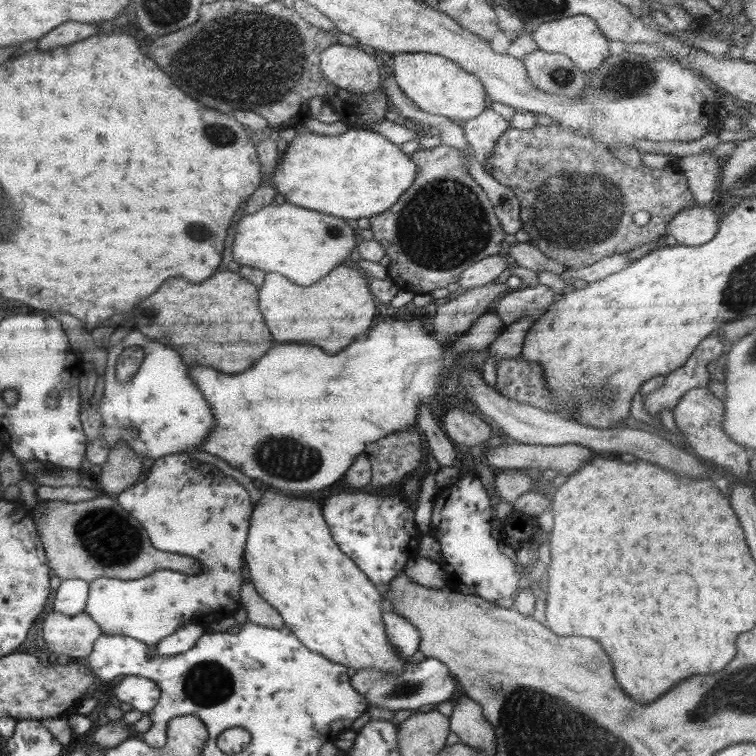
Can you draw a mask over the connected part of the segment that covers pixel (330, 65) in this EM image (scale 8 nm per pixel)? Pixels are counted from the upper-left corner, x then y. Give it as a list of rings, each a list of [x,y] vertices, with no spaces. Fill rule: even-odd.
[[[338,42],[320,53],[319,65],[325,79],[342,90],[356,94],[370,94],[382,88],[384,68],[378,55],[365,47],[344,46]]]

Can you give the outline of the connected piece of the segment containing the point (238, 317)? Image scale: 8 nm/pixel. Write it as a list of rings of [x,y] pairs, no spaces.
[[[229,269],[224,272],[216,272],[212,278],[208,278],[202,284],[190,284],[184,278],[170,278],[156,290],[156,294],[146,298],[144,302],[138,302],[136,310],[132,312],[132,318],[138,328],[134,331],[138,331],[154,341],[172,346],[184,358],[186,366],[204,364],[204,366],[212,366],[216,370],[222,368],[222,372],[226,372],[226,374],[238,374],[238,372],[248,370],[274,344],[272,336],[264,324],[264,318],[260,314],[260,308],[258,308],[258,288],[240,273],[232,272]]]

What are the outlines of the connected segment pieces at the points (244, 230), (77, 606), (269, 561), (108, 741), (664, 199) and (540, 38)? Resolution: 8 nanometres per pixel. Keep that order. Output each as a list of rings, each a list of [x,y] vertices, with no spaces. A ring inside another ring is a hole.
[[[287,201],[277,206],[272,202],[260,211],[240,218],[236,224],[232,256],[241,266],[258,268],[265,273],[276,272],[294,284],[312,286],[333,268],[342,265],[348,256],[355,258],[359,242],[357,233],[344,219],[292,206]]]
[[[63,579],[54,600],[54,613],[75,615],[85,612],[89,583],[80,579]]]
[[[272,488],[263,491],[260,500],[253,506],[244,557],[248,570],[250,570],[251,583],[255,586],[256,592],[280,613],[285,627],[291,630],[304,646],[316,651],[318,654],[324,655],[329,661],[337,662],[347,669],[355,669],[356,672],[358,670],[364,670],[366,667],[372,667],[374,670],[386,672],[386,674],[390,674],[394,678],[398,678],[398,676],[404,674],[404,667],[409,661],[409,658],[401,656],[386,636],[384,621],[382,620],[382,613],[386,607],[383,594],[378,593],[376,585],[367,577],[367,574],[364,574],[364,571],[360,570],[360,567],[356,566],[356,563],[338,548],[338,545],[332,538],[318,502],[313,499],[291,498],[290,495],[278,492]]]
[[[132,709],[124,712],[122,717],[112,720],[111,723],[100,726],[95,734],[96,745],[103,749],[118,747],[124,740],[135,735],[134,723],[144,715],[144,713]]]
[[[558,123],[547,126],[537,124],[530,130],[520,130],[519,128],[508,127],[506,132],[496,141],[495,149],[491,156],[487,158],[484,168],[486,168],[485,171],[490,174],[490,176],[493,176],[500,184],[507,186],[508,189],[512,189],[512,193],[516,195],[520,208],[520,222],[522,222],[521,230],[529,234],[530,240],[528,243],[535,246],[547,258],[556,260],[559,264],[564,264],[575,269],[590,266],[614,254],[626,253],[626,250],[644,246],[644,244],[655,242],[655,240],[660,242],[657,244],[662,244],[663,239],[667,235],[666,227],[668,227],[668,222],[674,218],[677,212],[680,213],[683,209],[696,206],[694,195],[690,194],[690,190],[688,190],[689,184],[687,178],[676,165],[670,165],[668,168],[662,170],[649,167],[648,165],[644,165],[640,168],[630,168],[630,166],[624,164],[624,162],[620,162],[618,158],[614,158],[614,156],[606,150],[604,143],[599,143],[592,137],[577,135],[568,127],[559,125]],[[638,211],[644,211],[650,214],[650,222],[646,224],[646,226],[636,226],[634,223],[632,216]]]
[[[584,14],[567,16],[560,20],[539,22],[531,33],[537,47],[548,53],[565,54],[584,72],[596,70],[609,57],[609,40],[602,34],[596,21]]]

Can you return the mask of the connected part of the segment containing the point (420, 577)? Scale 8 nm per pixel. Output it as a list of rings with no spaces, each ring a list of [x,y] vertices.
[[[419,554],[410,559],[403,570],[409,579],[428,588],[443,588],[449,586],[448,575],[440,563],[432,563]]]

